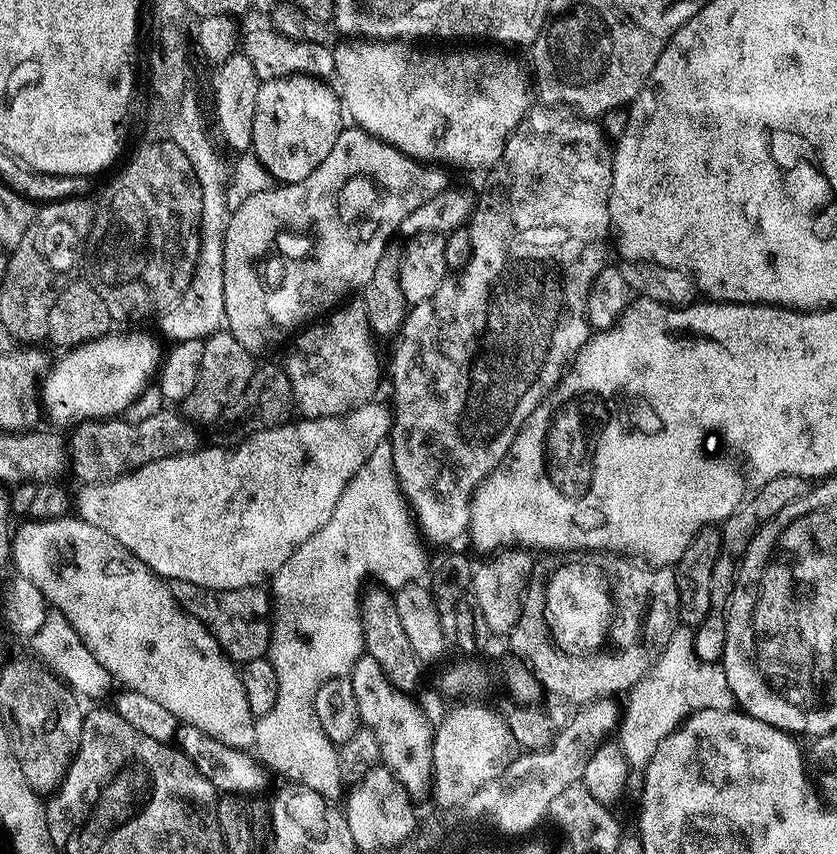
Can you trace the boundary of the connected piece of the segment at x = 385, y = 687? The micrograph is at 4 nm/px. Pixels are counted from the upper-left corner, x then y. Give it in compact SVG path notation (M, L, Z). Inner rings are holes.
M361 655L352 668L350 677L365 729L370 731L373 744L377 747L376 767L390 772L395 784L403 789L409 799L416 802L416 780L420 780L420 768L428 764L428 756L434 758L441 713L436 713L436 704L422 698L413 690L396 688L378 661L371 656ZM388 760L392 760L391 766Z

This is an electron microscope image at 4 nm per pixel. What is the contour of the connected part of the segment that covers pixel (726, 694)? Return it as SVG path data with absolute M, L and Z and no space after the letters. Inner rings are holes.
M687 626L677 627L648 675L630 689L628 696L628 708L626 704L618 730L618 743L632 770L636 770L636 760L649 760L660 743L688 717L704 710L728 710L734 704L723 667L698 655L693 629Z

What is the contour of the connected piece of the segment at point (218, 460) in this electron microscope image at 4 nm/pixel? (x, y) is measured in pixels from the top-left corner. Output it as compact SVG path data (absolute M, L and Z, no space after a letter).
M289 423L276 427L260 428L250 435L238 448L230 452L222 448L206 448L198 452L183 452L166 456L156 463L156 504L152 504L152 556L149 566L163 579L178 579L195 582L200 586L218 589L247 589L250 584L277 570L290 551L330 520L333 510L347 485L348 480L362 466L369 454L324 454L324 450L312 450L312 438L308 438L308 428L291 428Z

